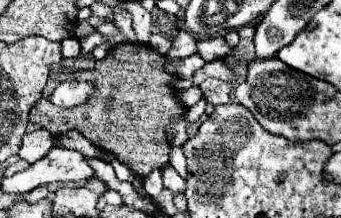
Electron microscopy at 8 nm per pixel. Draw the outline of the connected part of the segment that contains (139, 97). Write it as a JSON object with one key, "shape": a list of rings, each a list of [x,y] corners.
{"shape":[[[125,43],[115,47],[107,53],[105,59],[95,63],[97,67],[69,75],[69,79],[91,81],[95,85],[91,99],[85,105],[73,109],[61,109],[49,101],[51,91],[63,79],[63,75],[53,73],[43,91],[43,99],[35,103],[29,113],[27,133],[47,129],[53,137],[59,137],[67,131],[79,131],[93,145],[113,153],[141,177],[149,175],[153,169],[161,169],[169,163],[171,151],[167,141],[167,125],[173,117],[187,113],[187,107],[177,101],[173,87],[177,81],[181,81],[181,77],[167,73],[165,63],[167,59],[161,53],[155,53],[155,49],[149,45]]]}

